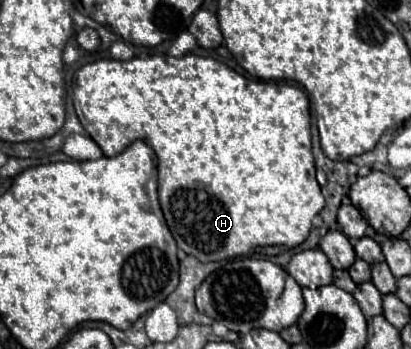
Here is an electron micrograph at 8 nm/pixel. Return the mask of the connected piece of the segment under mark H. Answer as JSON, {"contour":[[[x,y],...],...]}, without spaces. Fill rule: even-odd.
{"contour":[[[185,54],[181,58],[149,56],[149,58],[131,58],[125,62],[119,62],[113,58],[103,58],[103,60],[85,64],[75,72],[72,91],[74,108],[79,121],[87,134],[101,146],[105,156],[117,156],[135,140],[143,140],[155,150],[155,154],[159,158],[159,202],[161,202],[161,210],[165,214],[167,226],[169,226],[173,238],[177,240],[177,246],[185,254],[195,256],[201,262],[215,262],[215,260],[245,256],[245,254],[253,252],[253,248],[257,248],[257,246],[295,248],[301,242],[305,242],[305,238],[309,236],[311,226],[313,226],[311,220],[325,206],[325,198],[323,198],[321,188],[315,178],[315,162],[313,162],[313,154],[311,154],[309,98],[297,86],[291,86],[285,82],[251,80],[251,78],[237,74],[233,68],[229,68],[223,62],[217,62],[213,58]]]}

